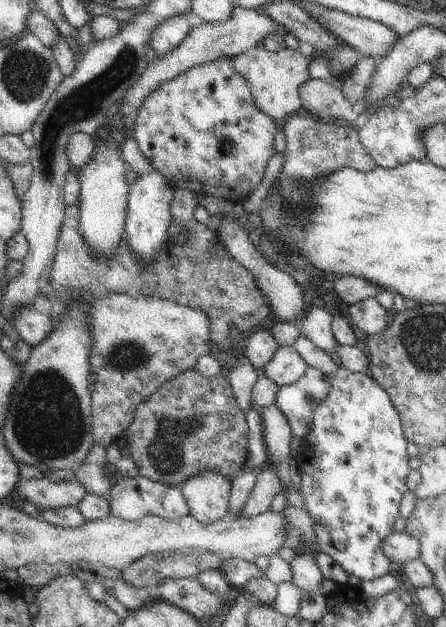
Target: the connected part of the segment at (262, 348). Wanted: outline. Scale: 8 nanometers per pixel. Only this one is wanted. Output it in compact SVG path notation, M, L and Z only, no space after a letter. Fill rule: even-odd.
M269 324L264 329L251 332L242 344L241 352L257 369L264 368L279 348L279 342L274 338Z

